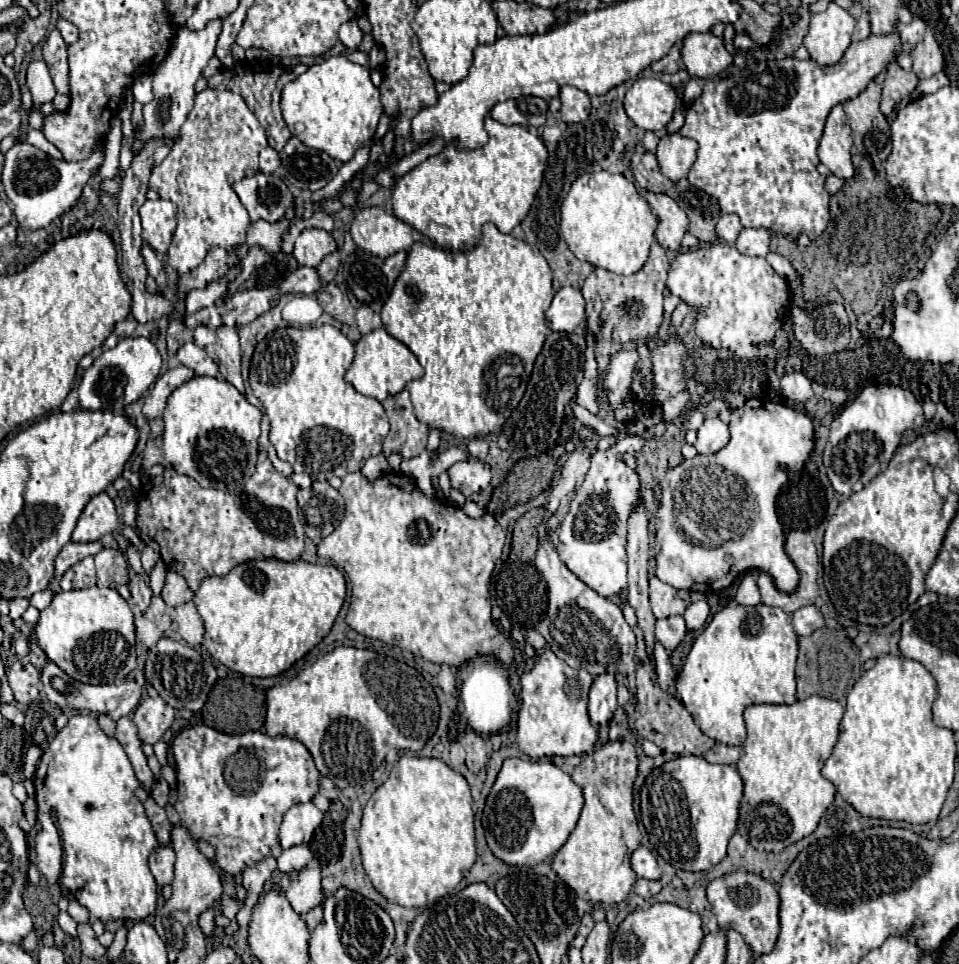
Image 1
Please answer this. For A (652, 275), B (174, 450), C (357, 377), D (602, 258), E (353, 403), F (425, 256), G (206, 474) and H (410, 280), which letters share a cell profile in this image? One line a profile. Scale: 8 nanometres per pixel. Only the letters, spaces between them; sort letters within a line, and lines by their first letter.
A
B G
C
D
E
F H

